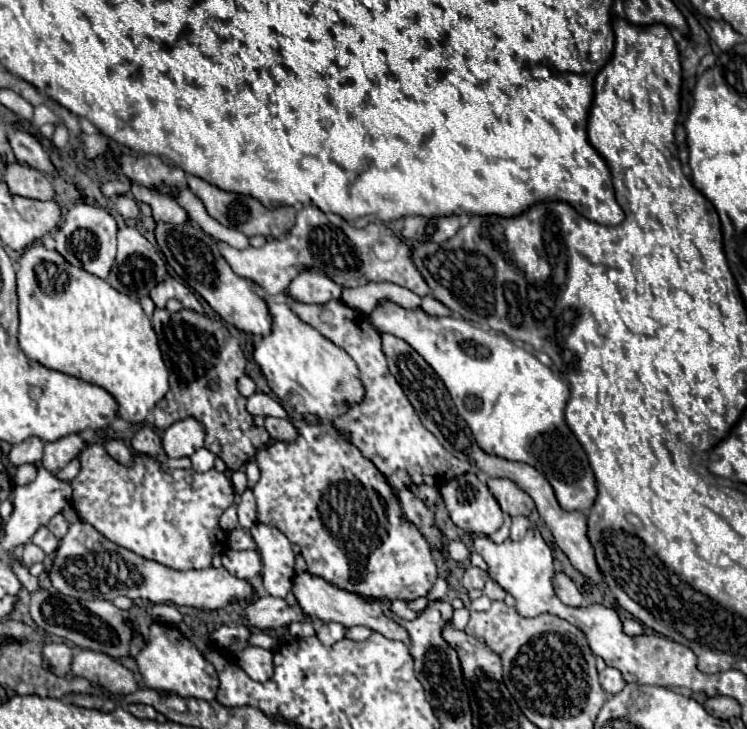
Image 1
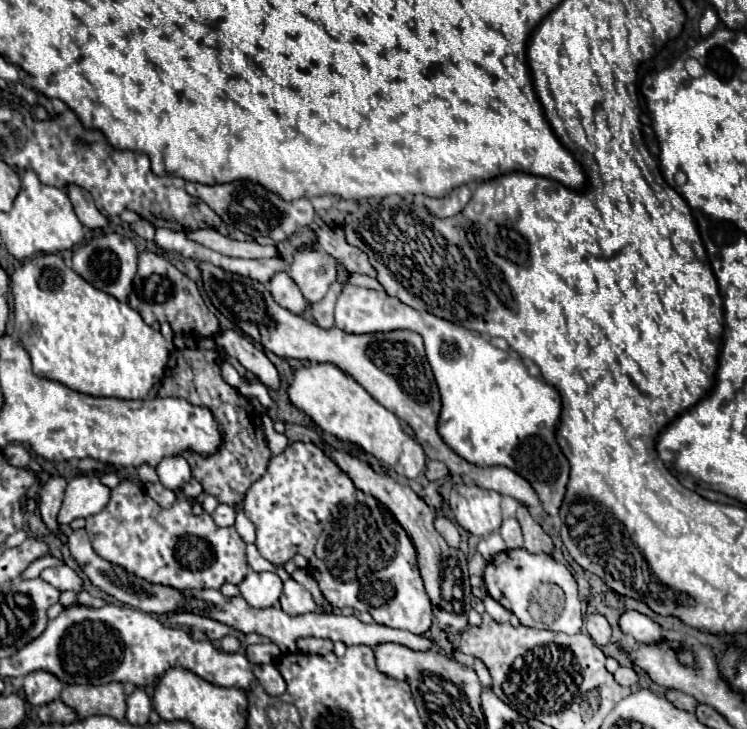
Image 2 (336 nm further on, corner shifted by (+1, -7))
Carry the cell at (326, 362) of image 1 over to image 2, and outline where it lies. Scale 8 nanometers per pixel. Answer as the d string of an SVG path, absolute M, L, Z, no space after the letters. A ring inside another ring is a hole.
M306 362L294 370L286 394L298 410L322 428L322 432L364 448L364 452L390 464L404 478L416 480L424 472L426 456L422 446L404 434L400 420L390 410L378 404L350 374L342 372L338 366Z

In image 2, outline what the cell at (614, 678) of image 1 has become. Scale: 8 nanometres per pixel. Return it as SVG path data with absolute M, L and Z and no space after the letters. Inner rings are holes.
M618 668L616 672L614 672L614 680L620 684L620 686L628 686L628 688L632 688L636 682L638 682L638 676L636 676L636 672L632 670L632 668Z

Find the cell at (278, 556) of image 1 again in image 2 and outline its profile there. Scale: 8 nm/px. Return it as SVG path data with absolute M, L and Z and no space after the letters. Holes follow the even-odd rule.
M292 576L288 580L284 580L280 606L288 614L304 614L304 612L316 612L318 610L312 594L300 582L296 582Z

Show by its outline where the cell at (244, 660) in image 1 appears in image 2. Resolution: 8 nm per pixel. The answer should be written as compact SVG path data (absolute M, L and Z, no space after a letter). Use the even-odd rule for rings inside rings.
M254 664L252 672L270 696L280 696L286 690L286 682L274 664Z

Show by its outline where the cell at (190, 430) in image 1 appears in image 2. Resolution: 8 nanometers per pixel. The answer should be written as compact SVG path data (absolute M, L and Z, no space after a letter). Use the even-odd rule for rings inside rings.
M182 454L164 458L164 460L156 466L156 472L158 472L160 482L162 482L166 488L174 490L176 494L182 494L184 486L186 486L188 480L192 478L192 476L190 476L190 466L188 466L188 462L186 462L186 458L184 458Z

